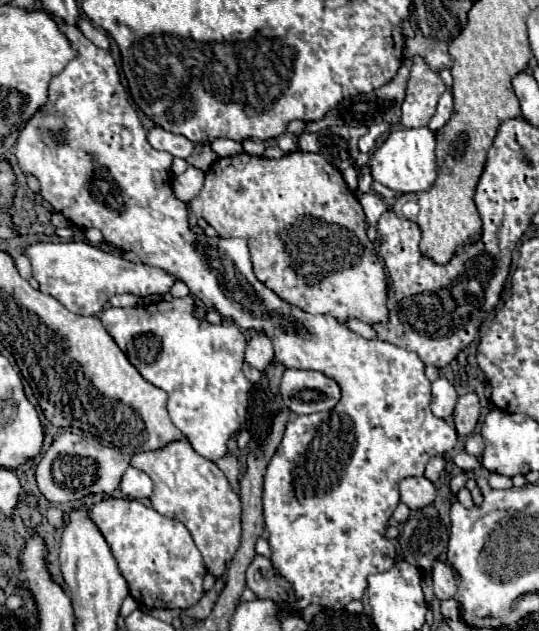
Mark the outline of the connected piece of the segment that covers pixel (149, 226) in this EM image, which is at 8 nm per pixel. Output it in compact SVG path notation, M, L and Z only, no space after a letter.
M54 17L54 21L58 23L58 27L64 31L64 35L72 41L72 45L76 47L78 51L78 57L72 59L64 71L60 75L56 75L52 81L50 81L50 101L42 111L38 111L30 121L28 125L24 127L24 131L20 133L18 137L18 143L16 143L16 157L18 157L18 163L20 163L20 169L24 175L36 175L38 181L40 181L40 195L54 207L54 211L62 213L68 221L72 221L74 225L78 227L96 227L102 231L104 235L104 241L108 245L114 245L116 249L124 249L124 251L134 251L146 265L154 265L154 267L160 267L164 271L168 271L170 275L178 277L180 281L184 281L190 289L192 295L196 295L206 307L212 307L216 309L222 317L226 319L232 319L240 329L254 329L254 331L264 331L266 337L274 343L274 353L276 353L276 359L284 365L284 367L290 367L290 369L314 369L314 371L320 371L328 377L332 377L340 389L342 389L342 397L340 397L340 403L332 409L332 411L324 411L324 413L312 413L312 415L296 415L288 421L286 425L286 431L284 431L284 437L282 437L282 443L280 447L276 449L274 457L270 459L268 463L268 471L264 475L264 521L266 521L266 529L270 533L268 537L268 543L270 543L270 549L272 549L272 563L276 567L276 571L286 577L292 585L294 585L294 593L296 593L296 603L294 603L294 613L300 615L300 611L312 603L316 605L324 605L324 607L334 607L334 609L342 609L346 603L354 601L354 599L362 599L366 587L368 587L368 575L372 573L380 573L380 571L388 571L388 567L394 565L394 559L396 559L396 551L394 551L394 545L386 539L386 521L392 517L396 505L400 503L400 493L398 493L398 483L400 479L404 477L420 477L424 475L424 467L428 463L430 457L436 457L436 455L444 455L448 453L454 445L456 445L456 431L444 421L444 419L438 419L432 415L430 411L430 381L426 379L424 375L424 363L420 361L420 357L412 351L406 351L402 347L396 347L392 343L386 343L386 341L380 341L380 339L364 339L360 335L356 335L354 331L350 331L344 323L338 323L332 315L310 315L290 303L286 303L284 299L280 299L274 291L270 291L264 283L260 283L252 271L252 261L250 261L250 255L248 255L248 245L244 243L244 239L210 239L206 235L196 235L190 231L188 227L188 205L180 199L176 199L174 191L172 191L172 155L168 155L166 151L156 151L148 141L146 141L146 135L148 131L142 127L142 121L130 101L130 95L126 91L126 87L122 85L120 81L120 73L118 73L118 67L116 67L116 61L114 57L96 47L90 39L86 39L82 35L82 31L78 27L72 27L72 25L66 25L62 19Z

